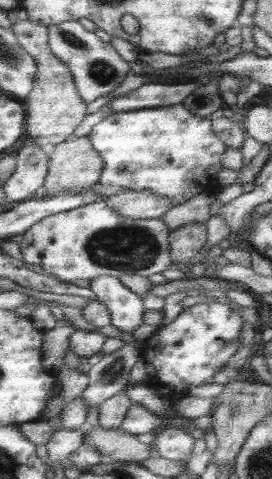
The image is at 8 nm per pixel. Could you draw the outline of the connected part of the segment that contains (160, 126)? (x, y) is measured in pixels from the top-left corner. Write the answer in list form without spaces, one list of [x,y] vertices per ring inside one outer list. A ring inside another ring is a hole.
[[[182,104],[161,108],[144,108],[136,111],[112,113],[97,123],[89,133],[89,142],[93,150],[99,153],[104,167],[99,183],[117,185],[133,191],[152,191],[162,195],[175,207],[200,193],[211,195],[221,188],[217,182],[217,173],[221,171],[221,156],[226,146],[211,129],[212,121],[198,117]]]

